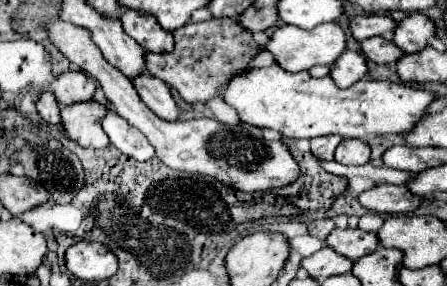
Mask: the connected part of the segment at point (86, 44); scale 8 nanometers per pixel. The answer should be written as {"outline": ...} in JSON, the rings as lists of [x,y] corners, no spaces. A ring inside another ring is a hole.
{"outline":[[[51,20],[47,24],[47,30],[51,42],[73,64],[77,64],[85,74],[93,76],[101,84],[107,100],[113,104],[113,110],[147,136],[147,140],[153,144],[157,152],[157,158],[169,168],[195,174],[201,172],[241,192],[265,192],[271,188],[283,188],[297,180],[299,164],[281,140],[261,140],[259,136],[245,132],[243,126],[227,126],[211,118],[187,122],[161,120],[159,116],[155,116],[155,112],[151,112],[151,108],[147,108],[141,96],[137,96],[137,90],[131,84],[131,80],[127,80],[111,64],[107,64],[107,60],[103,60],[103,54],[99,52],[99,48],[95,48],[85,28],[79,28],[63,20]]]}

